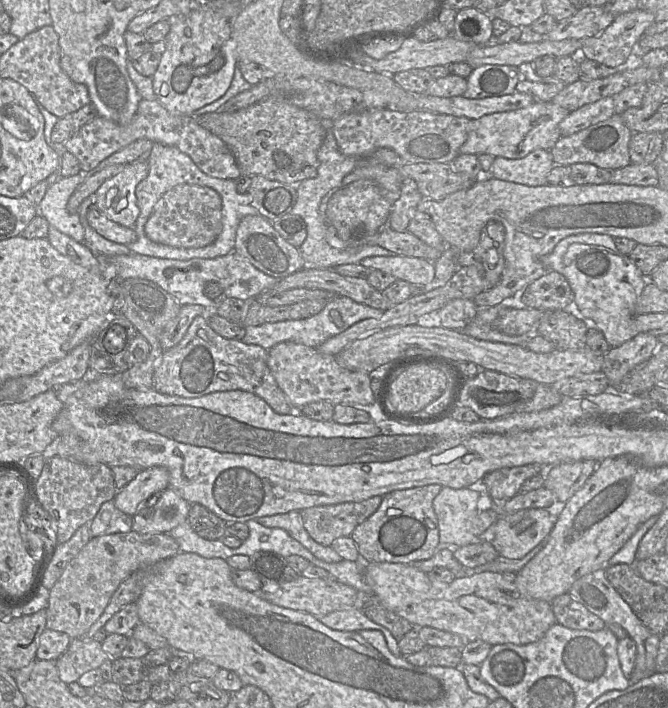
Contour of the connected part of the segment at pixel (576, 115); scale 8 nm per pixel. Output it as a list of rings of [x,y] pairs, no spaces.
[[[612,96],[586,104],[570,112],[559,124],[561,136],[569,136],[591,125],[609,119],[615,114],[615,99]]]

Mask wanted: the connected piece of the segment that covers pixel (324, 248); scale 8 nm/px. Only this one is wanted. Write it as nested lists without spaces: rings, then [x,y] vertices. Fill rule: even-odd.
[[[331,122],[326,123],[326,135],[317,152],[318,172],[316,177],[303,180],[296,185],[297,201],[292,213],[300,216],[307,225],[307,236],[299,251],[306,263],[306,267],[333,268],[346,263],[359,264],[366,257],[384,256],[390,251],[376,244],[367,244],[357,252],[345,252],[331,246],[327,241],[326,213],[323,216],[322,199],[333,189],[341,187],[343,178],[353,171],[359,158],[344,155],[339,149],[333,132]]]

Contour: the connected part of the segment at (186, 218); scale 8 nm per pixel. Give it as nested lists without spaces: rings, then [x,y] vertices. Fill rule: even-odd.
[[[181,184],[167,191],[154,205],[145,224],[146,236],[155,243],[178,248],[212,244],[222,231],[222,198],[212,188]]]

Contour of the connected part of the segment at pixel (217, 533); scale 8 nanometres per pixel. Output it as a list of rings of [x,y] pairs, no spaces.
[[[190,504],[187,521],[204,539],[221,540],[227,535],[228,523],[200,504]]]

